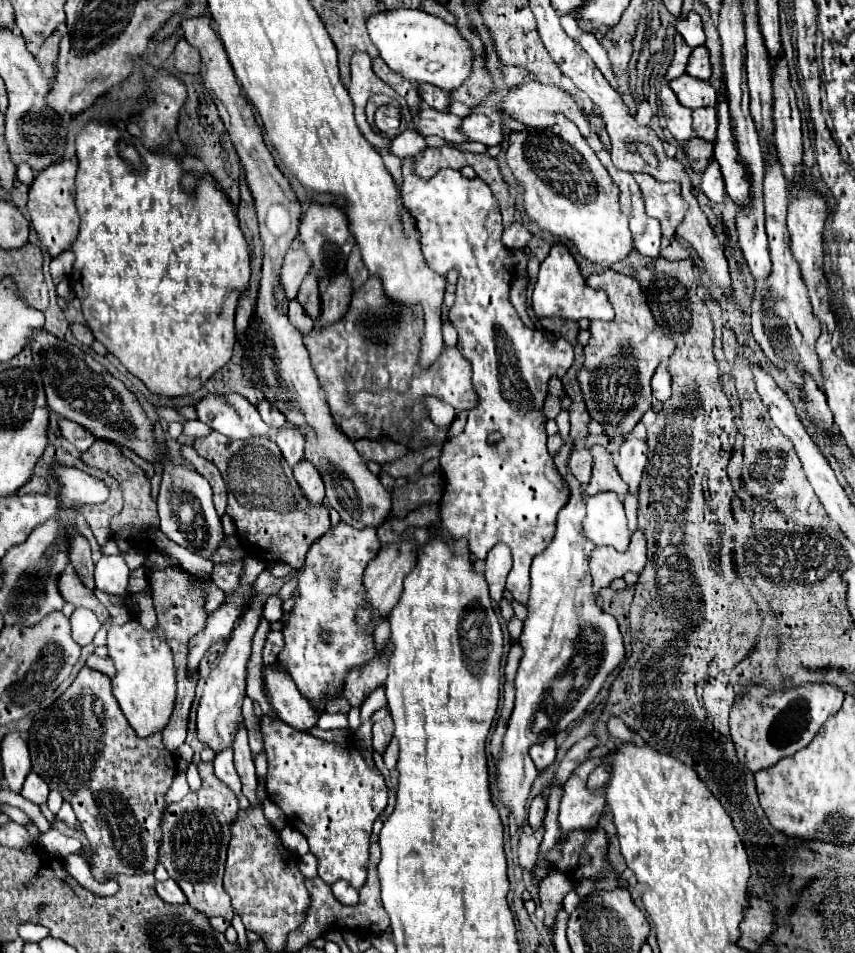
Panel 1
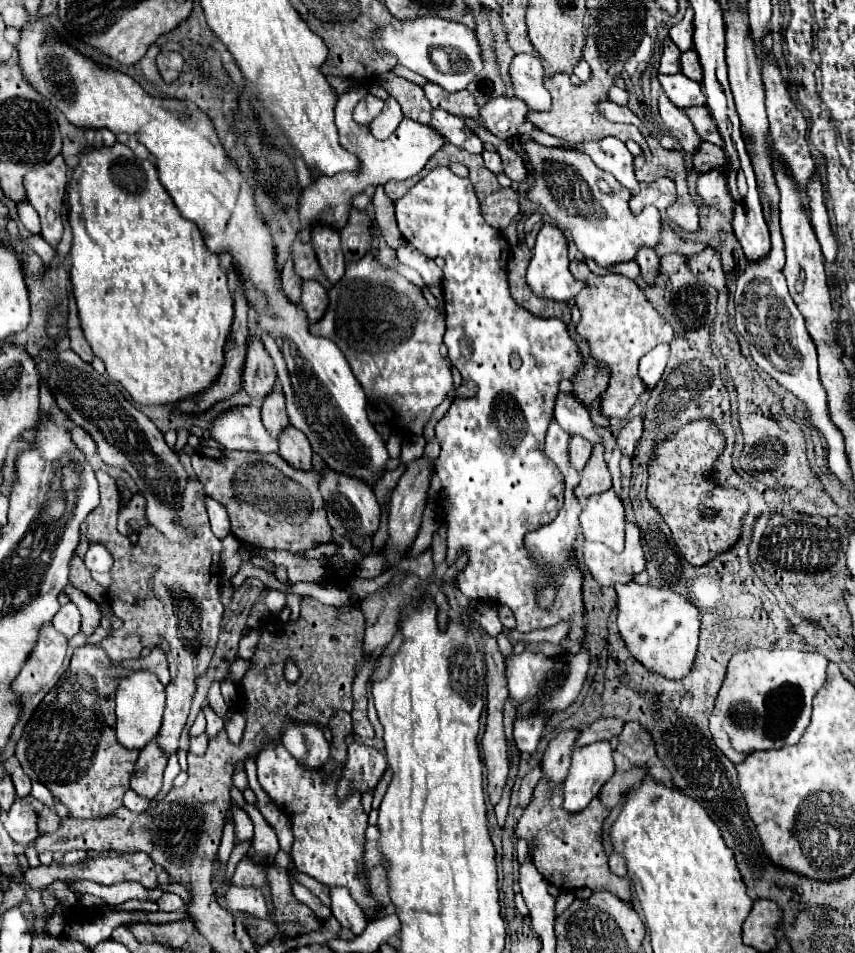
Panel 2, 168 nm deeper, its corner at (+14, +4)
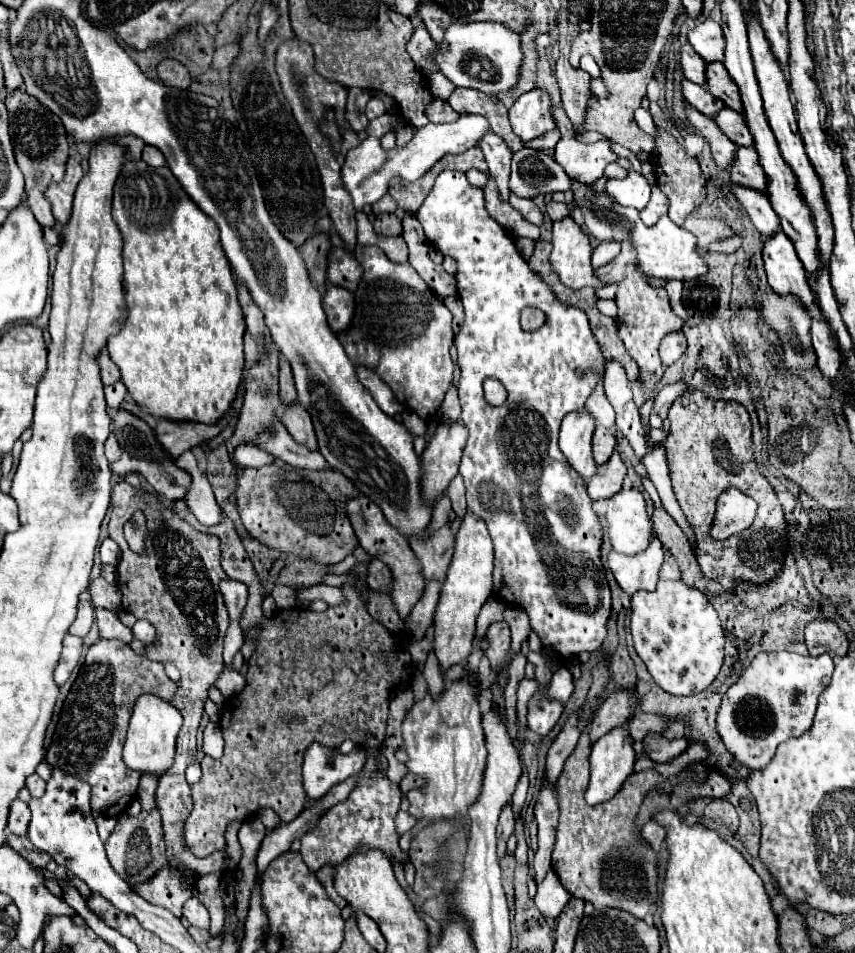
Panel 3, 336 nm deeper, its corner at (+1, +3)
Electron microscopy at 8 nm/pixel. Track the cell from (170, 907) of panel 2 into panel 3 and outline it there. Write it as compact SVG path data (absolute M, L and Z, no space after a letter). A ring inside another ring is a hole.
M190 897L184 903L184 917L190 921L190 925L200 927L200 929L208 929L210 927L210 917L208 917L208 909L196 899Z

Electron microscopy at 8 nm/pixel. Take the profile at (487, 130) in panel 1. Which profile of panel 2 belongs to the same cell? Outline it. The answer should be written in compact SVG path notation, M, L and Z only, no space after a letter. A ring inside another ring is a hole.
M501 96L481 106L479 118L491 134L495 134L501 140L507 140L513 134L517 134L517 126L525 122L527 110L527 104L519 98Z

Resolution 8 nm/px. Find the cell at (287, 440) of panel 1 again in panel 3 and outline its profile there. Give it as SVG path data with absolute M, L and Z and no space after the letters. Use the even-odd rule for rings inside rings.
M280 357L280 397L284 399L284 403L292 403L296 399L296 387L286 357Z

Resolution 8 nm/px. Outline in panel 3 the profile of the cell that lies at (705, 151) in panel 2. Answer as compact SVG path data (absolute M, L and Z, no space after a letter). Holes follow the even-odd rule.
M740 147L736 161L730 167L730 179L734 185L746 185L766 193L766 173L758 165L758 153L754 147Z

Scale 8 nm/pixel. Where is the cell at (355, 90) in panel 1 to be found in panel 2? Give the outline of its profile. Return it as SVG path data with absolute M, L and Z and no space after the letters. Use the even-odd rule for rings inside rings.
M389 96L385 100L385 108L383 108L381 114L371 122L370 131L378 140L384 140L396 130L403 118L404 115L399 102L393 96Z

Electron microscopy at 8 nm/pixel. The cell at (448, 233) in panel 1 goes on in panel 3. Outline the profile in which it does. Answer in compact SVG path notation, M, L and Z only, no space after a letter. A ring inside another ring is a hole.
M442 171L416 217L432 247L454 257L458 263L458 297L466 317L454 345L460 365L460 419L470 433L462 453L460 473L466 485L468 509L486 521L494 541L494 595L526 609L530 625L540 635L542 645L552 647L558 659L574 659L582 651L592 653L602 647L606 621L610 617L610 587L600 561L602 525L592 511L586 483L570 467L558 447L560 419L574 409L582 409L598 379L604 375L604 357L590 331L588 317L582 309L560 303L554 291L544 281L538 281L538 275L518 253L514 237L506 235L504 227L488 215L484 191L470 185L464 173ZM528 305L546 313L546 323L536 331L524 331L520 327L520 311ZM578 367L582 375L576 373ZM486 377L500 379L508 389L508 401L502 407L492 407L484 401L482 381Z

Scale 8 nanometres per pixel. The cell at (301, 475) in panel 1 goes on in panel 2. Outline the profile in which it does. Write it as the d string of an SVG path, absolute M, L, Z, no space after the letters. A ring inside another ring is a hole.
M293 426L283 430L279 436L279 454L283 460L287 460L287 464L293 464L293 468L301 468L303 472L311 470L313 450L301 430Z

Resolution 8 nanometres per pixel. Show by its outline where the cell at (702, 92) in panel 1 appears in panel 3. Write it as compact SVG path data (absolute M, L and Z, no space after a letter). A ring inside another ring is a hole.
M682 81L682 91L684 91L686 101L692 107L696 107L700 113L714 117L714 113L718 113L718 109L724 109L724 103L718 101L712 93L708 93L706 87L700 87L700 85L690 83L690 81Z

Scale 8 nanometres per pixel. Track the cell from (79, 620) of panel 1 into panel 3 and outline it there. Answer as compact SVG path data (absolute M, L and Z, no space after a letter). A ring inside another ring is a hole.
M80 601L76 621L70 625L70 633L76 637L86 637L90 627L92 627L92 605L88 601Z

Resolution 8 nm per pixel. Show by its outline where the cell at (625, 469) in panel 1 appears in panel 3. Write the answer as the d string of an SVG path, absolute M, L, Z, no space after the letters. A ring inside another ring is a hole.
M682 379L676 381L676 383L672 383L672 385L666 385L666 387L654 397L654 411L658 411L658 415L660 415L662 419L666 419L670 405L672 405L674 399L680 397L684 391L686 391L686 383L684 383Z

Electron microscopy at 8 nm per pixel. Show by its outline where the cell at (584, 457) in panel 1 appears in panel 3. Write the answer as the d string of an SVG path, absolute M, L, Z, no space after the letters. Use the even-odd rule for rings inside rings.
M596 427L594 431L594 441L592 441L592 449L594 449L594 461L598 465L606 463L610 459L610 455L614 453L618 441L616 441L616 435L606 429L606 427Z

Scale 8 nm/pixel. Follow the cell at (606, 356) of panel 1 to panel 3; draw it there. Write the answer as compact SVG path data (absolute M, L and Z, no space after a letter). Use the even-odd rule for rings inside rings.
M622 241L620 255L612 263L596 269L596 277L604 285L618 283L618 293L616 293L618 333L620 333L620 339L624 341L630 357L638 363L640 381L642 381L644 389L650 393L656 387L656 383L662 379L662 373L664 373L664 367L662 367L662 361L658 355L660 341L666 333L682 329L682 319L672 313L666 291L652 287L648 283L648 277L644 273L638 273L638 267L634 265L634 245L630 245L630 241Z

